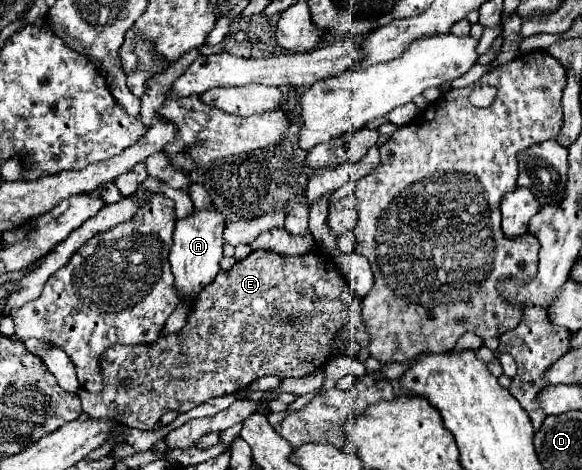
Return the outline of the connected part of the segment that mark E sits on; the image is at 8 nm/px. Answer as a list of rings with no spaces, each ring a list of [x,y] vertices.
[[[315,248],[307,254],[301,256],[285,256],[285,254],[277,254],[273,250],[255,250],[251,252],[247,258],[235,262],[235,266],[229,272],[219,272],[215,276],[215,280],[205,286],[195,300],[195,306],[189,314],[187,324],[175,332],[175,334],[167,334],[163,338],[159,338],[153,344],[145,344],[145,346],[111,346],[103,352],[101,356],[101,374],[105,378],[103,388],[97,394],[87,394],[87,392],[79,392],[81,404],[83,404],[83,412],[89,414],[91,418],[117,418],[119,422],[123,422],[129,428],[137,428],[137,430],[147,430],[151,432],[153,426],[159,422],[159,418],[165,414],[165,410],[177,410],[179,414],[189,412],[191,408],[207,402],[209,398],[215,396],[223,396],[223,394],[235,394],[239,390],[245,390],[253,380],[265,376],[265,374],[273,374],[279,378],[303,378],[309,376],[317,370],[323,370],[323,366],[329,362],[331,356],[335,356],[337,352],[337,334],[341,330],[341,326],[347,322],[347,306],[353,300],[353,292],[349,290],[349,286],[345,286],[345,278],[341,278],[341,272],[337,270],[337,264],[331,260],[331,256],[327,252],[323,252],[321,248]]]

